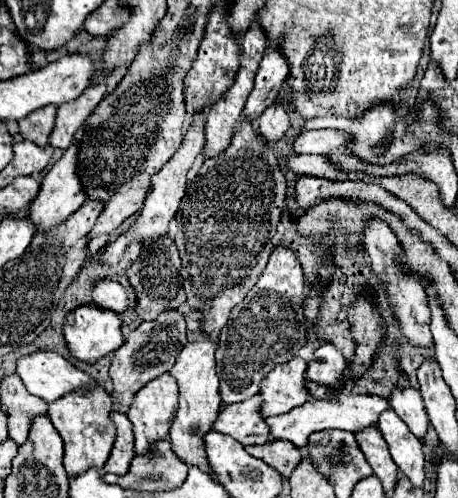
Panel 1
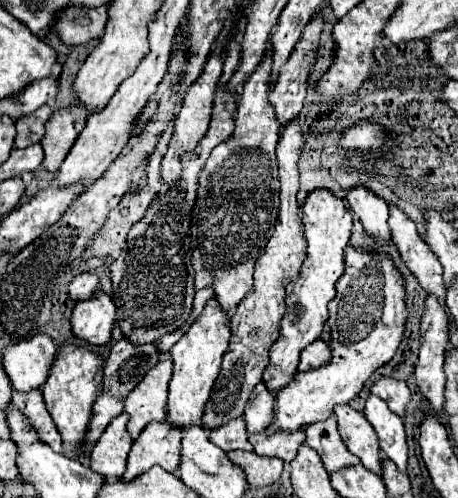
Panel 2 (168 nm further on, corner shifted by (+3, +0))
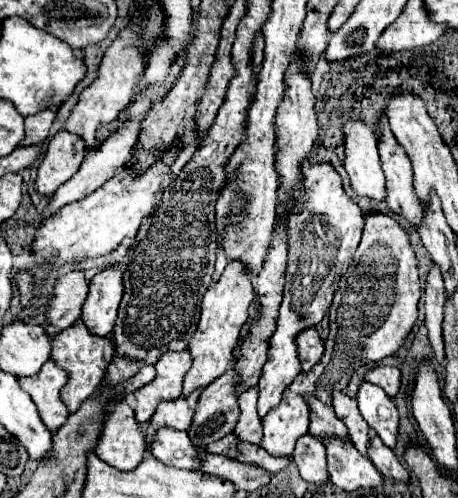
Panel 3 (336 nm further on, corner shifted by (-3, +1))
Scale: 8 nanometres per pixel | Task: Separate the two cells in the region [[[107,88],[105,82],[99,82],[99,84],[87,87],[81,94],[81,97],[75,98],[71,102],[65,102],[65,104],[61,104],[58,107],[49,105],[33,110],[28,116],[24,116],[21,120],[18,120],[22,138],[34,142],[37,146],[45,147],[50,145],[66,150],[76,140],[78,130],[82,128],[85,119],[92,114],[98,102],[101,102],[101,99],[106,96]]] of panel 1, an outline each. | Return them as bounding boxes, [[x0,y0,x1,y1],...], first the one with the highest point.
[[49,82,107,150],[18,105,57,146]]

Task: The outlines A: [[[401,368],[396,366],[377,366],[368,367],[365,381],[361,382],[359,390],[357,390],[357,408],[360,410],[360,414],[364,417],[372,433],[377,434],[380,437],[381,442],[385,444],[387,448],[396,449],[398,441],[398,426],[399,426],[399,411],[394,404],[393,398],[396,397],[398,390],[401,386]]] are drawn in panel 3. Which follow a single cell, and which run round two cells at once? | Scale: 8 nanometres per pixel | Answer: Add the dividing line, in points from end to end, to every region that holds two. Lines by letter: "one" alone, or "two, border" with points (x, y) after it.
A: two, border (365, 380), (379, 386), (392, 398)

